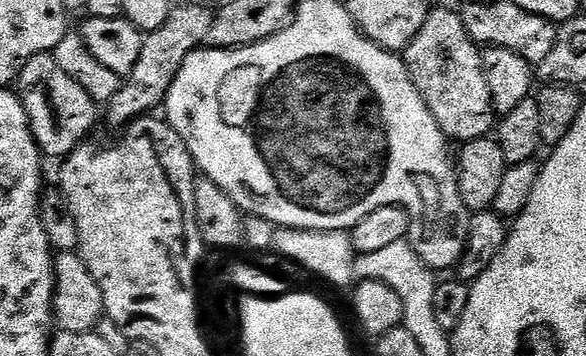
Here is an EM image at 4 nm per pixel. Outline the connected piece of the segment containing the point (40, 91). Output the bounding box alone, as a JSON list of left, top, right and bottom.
[17,55,101,158]

